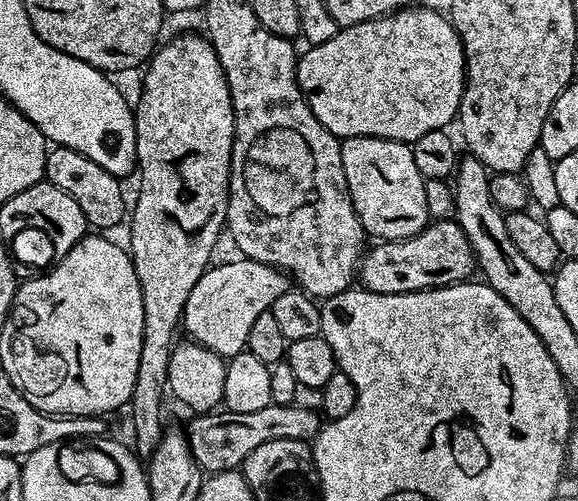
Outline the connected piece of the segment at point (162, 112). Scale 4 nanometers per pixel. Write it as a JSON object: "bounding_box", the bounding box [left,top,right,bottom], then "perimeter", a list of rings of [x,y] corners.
{"bounding_box":[128,32,234,458],"perimeter":[[[186,32],[183,36],[174,36],[166,45],[155,51],[145,65],[144,73],[146,77],[142,80],[142,93],[138,96],[138,104],[134,108],[134,125],[136,126],[136,154],[138,162],[137,171],[142,177],[140,186],[140,202],[137,203],[136,210],[129,217],[130,224],[130,244],[128,251],[130,261],[134,264],[136,278],[140,282],[140,294],[144,298],[144,334],[142,335],[142,345],[140,346],[140,366],[136,370],[136,386],[128,405],[128,413],[134,419],[134,444],[132,448],[139,457],[149,458],[154,455],[158,448],[158,443],[162,441],[164,425],[162,425],[162,399],[168,396],[168,362],[170,355],[174,353],[176,337],[180,332],[182,322],[182,311],[188,302],[188,294],[192,294],[192,286],[200,282],[200,278],[206,273],[207,268],[211,267],[212,259],[210,255],[214,252],[214,247],[218,244],[218,235],[223,235],[226,223],[226,203],[230,197],[230,159],[232,158],[232,146],[234,145],[234,111],[232,110],[232,98],[228,90],[228,82],[224,78],[224,70],[220,66],[220,58],[216,58],[216,50],[211,46],[209,39],[205,35],[197,36],[194,32]]]}

